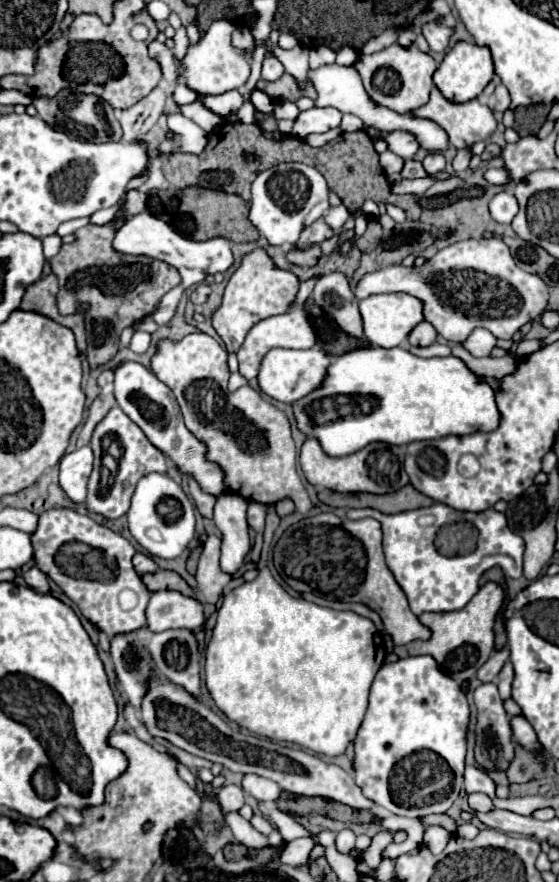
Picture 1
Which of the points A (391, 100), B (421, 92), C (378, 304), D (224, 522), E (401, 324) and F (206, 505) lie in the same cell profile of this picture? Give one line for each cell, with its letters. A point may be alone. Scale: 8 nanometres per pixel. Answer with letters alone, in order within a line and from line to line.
A B
C E
D
F

